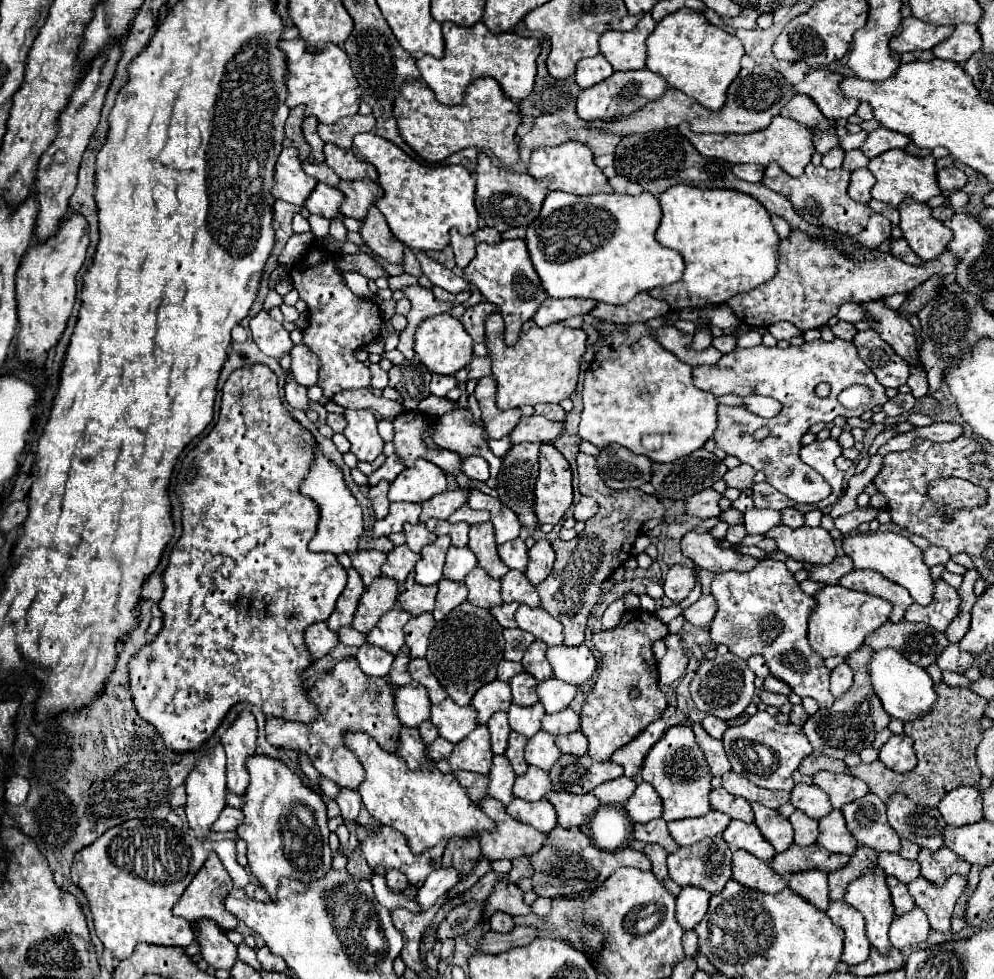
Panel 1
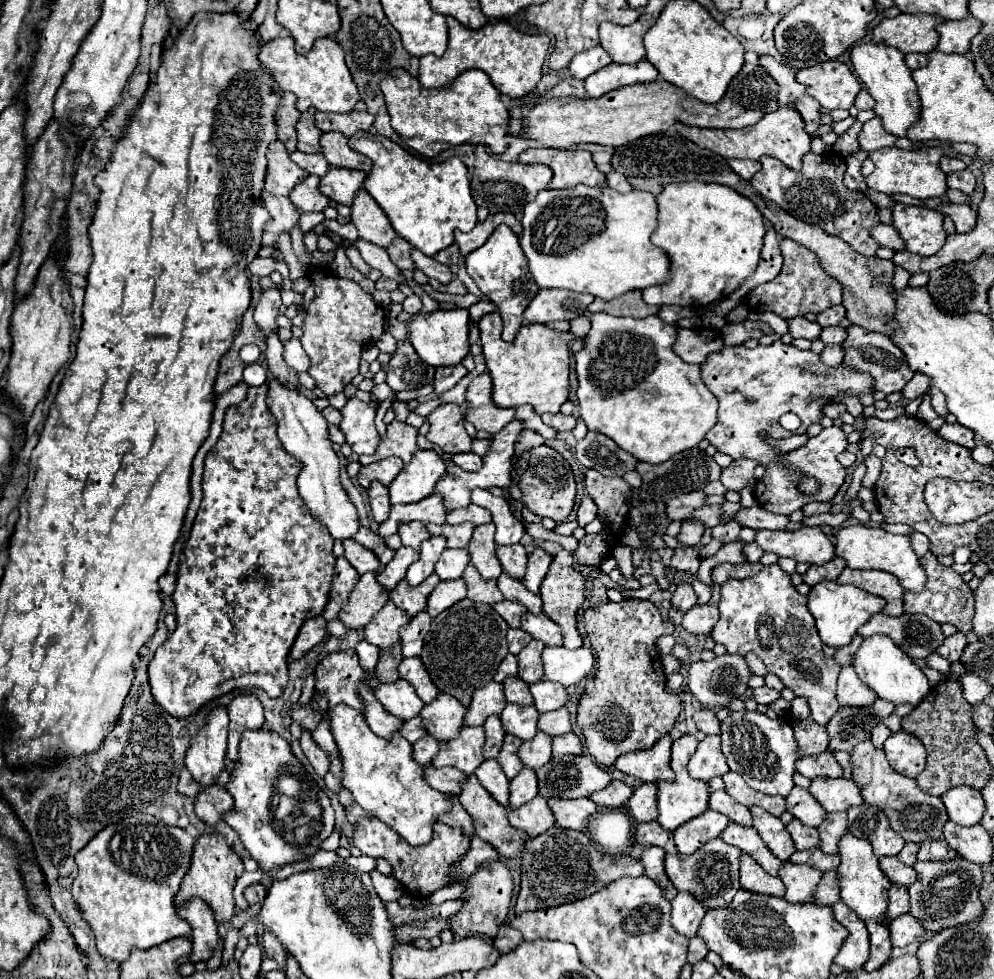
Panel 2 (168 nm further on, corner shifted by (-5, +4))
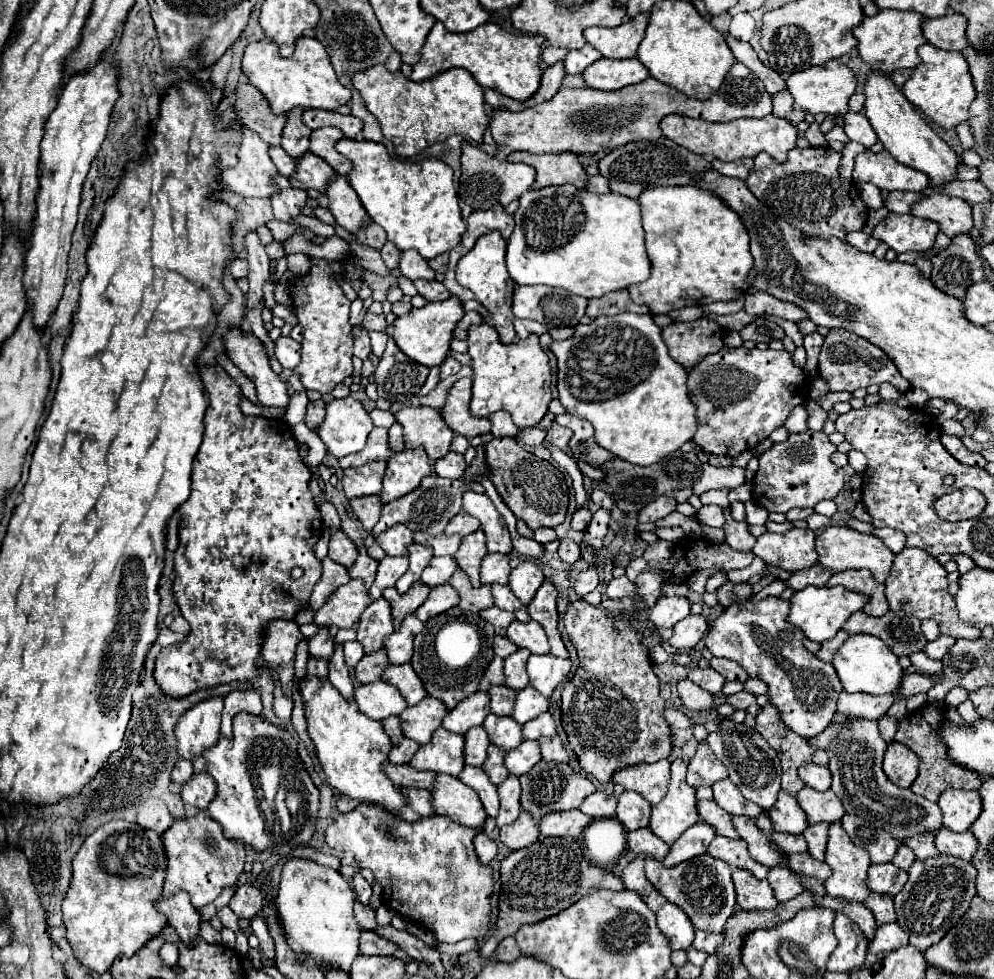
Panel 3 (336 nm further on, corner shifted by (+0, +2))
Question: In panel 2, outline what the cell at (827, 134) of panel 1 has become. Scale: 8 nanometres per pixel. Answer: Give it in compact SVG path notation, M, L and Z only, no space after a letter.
M800 96L798 102L794 104L794 108L802 114L806 126L804 130L810 134L810 136L816 136L818 128L820 128L820 118L822 118L822 112L820 112L820 104L816 104L816 100L812 100L812 96Z

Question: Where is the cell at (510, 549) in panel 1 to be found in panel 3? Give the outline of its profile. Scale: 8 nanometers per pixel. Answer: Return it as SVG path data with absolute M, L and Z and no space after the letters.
M487 554L481 564L481 584L507 584L509 558L505 554Z

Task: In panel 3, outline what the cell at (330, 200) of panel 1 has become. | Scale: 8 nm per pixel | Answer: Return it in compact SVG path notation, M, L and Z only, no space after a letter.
M277 174L275 184L279 186L279 192L271 196L271 206L273 206L273 216L281 222L289 222L291 218L301 214L301 208L307 202L307 192L293 188L289 184L289 178Z

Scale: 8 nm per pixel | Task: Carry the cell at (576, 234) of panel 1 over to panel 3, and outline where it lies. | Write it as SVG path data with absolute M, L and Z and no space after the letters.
M573 184L529 190L527 194L523 194L519 198L519 208L515 212L515 230L513 230L513 234L507 242L507 270L509 270L511 278L515 280L515 284L545 284L545 286L555 286L555 288L569 290L569 292L573 292L577 296L583 296L583 298L599 298L607 292L621 290L621 288L627 288L631 284L637 284L637 282L643 282L643 280L649 278L651 266L649 266L649 258L647 258L647 252L645 252L643 238L645 238L645 232L643 232L643 226L641 226L641 208L639 208L637 200L623 198L621 194L613 194L613 192L593 194L593 192L587 192L583 188L575 188Z

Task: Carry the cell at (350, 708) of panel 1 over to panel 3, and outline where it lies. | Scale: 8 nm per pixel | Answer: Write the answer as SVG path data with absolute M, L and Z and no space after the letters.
M319 628L319 634L315 634L313 638L309 638L309 654L313 654L315 658L323 658L329 662L331 654L333 654L333 638L329 634L329 628Z

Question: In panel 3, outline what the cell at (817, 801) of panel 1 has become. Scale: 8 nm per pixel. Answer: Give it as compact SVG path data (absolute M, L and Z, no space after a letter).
M781 790L775 806L769 810L769 818L775 832L783 834L803 834L803 830L809 826L807 816L803 814L801 806L795 802L795 796Z

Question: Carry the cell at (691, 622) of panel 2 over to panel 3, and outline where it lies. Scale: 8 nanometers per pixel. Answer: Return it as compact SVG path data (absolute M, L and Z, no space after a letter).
M701 614L699 616L687 616L681 622L677 622L677 626L673 628L673 636L669 638L669 644L677 650L693 650L695 644L707 632L707 628L709 626Z

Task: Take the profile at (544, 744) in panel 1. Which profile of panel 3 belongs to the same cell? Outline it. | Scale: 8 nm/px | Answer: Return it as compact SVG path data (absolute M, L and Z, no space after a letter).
M529 740L521 742L517 748L513 748L505 754L505 766L515 776L529 772L539 760L541 760L539 742L529 742Z

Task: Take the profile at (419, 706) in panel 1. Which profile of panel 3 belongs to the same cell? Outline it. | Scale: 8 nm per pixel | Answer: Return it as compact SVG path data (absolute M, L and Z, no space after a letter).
M381 680L355 688L355 702L357 708L363 710L363 714L371 720L385 720L387 716L399 716L407 708L407 702L399 694L399 690Z

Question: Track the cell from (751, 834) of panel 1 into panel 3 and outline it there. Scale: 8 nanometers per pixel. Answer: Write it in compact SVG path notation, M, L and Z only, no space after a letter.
M715 836L715 840L711 842L709 850L707 850L711 856L727 862L729 866L733 868L743 868L743 870L749 870L755 878L763 880L767 878L767 872L769 868L755 862L749 852L747 852L747 844L743 840L729 840L729 838L721 838L721 836Z

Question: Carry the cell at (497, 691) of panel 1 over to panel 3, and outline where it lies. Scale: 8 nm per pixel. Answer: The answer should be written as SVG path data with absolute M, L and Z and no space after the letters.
M475 692L473 696L469 696L463 702L459 702L459 706L449 710L445 714L441 726L445 730L449 730L449 732L455 732L455 734L463 736L469 728L483 724L487 714L489 714L487 692Z

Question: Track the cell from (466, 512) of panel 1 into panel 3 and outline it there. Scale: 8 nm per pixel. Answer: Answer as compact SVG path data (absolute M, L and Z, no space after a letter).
M463 510L447 524L447 534L459 534L459 536L467 536L471 532L477 532L479 530L479 520L465 514Z

